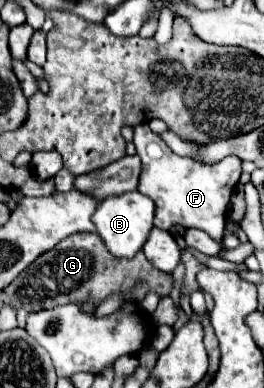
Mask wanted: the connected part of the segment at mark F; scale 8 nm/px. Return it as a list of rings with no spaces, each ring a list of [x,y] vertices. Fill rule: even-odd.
[[[146,122],[134,126],[134,144],[136,144],[136,154],[142,158],[138,192],[150,196],[156,204],[154,226],[162,230],[170,230],[176,224],[184,228],[198,228],[208,232],[222,246],[222,250],[228,250],[222,244],[222,238],[224,238],[224,224],[228,218],[230,198],[240,178],[240,158],[226,156],[222,162],[204,164],[194,158],[178,156],[158,134],[154,134],[148,128]]]

